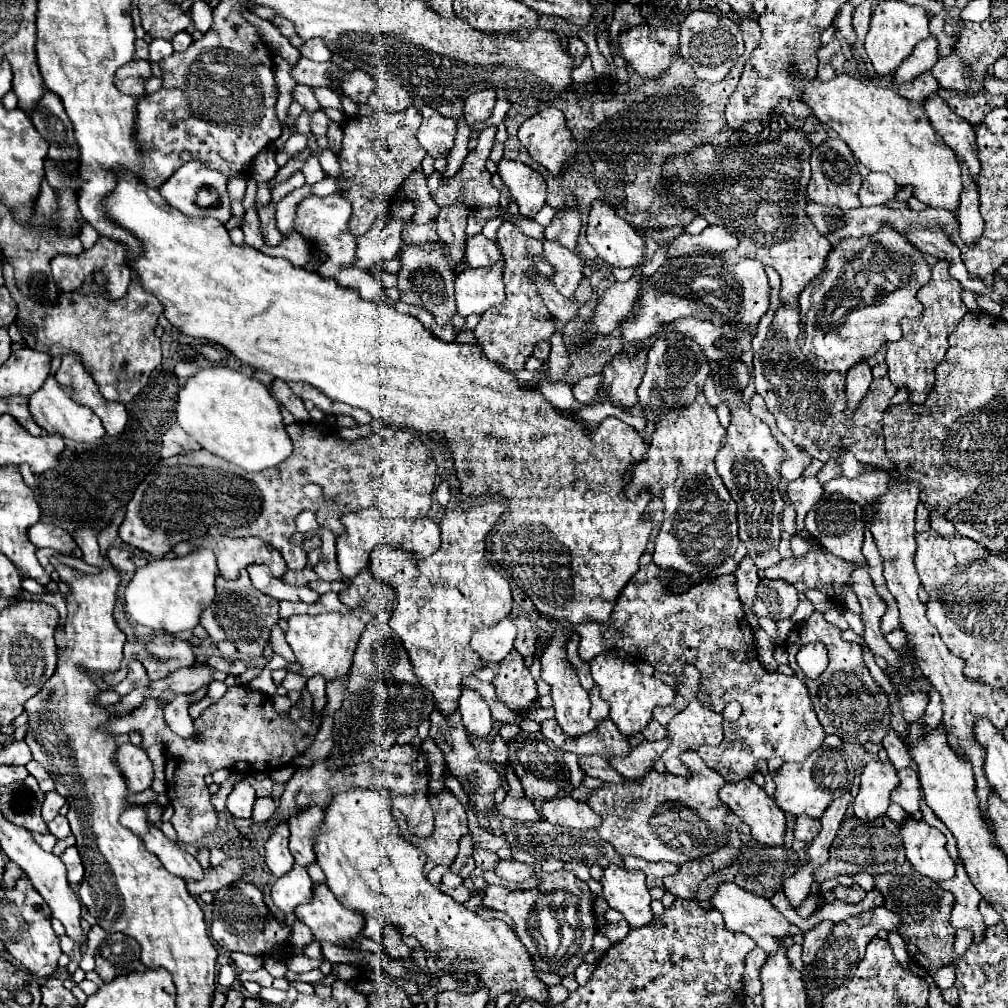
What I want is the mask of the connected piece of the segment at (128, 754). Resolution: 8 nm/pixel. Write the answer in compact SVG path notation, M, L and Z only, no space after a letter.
M125 742L117 748L117 762L123 770L123 776L129 782L131 792L143 792L151 788L153 782L153 762L147 752L131 742Z

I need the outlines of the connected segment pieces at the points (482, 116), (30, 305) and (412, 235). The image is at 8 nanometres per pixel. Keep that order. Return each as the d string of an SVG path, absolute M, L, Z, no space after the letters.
M481 90L471 94L463 106L465 122L473 124L473 122L487 120L495 108L495 102L497 102L497 94L493 90Z
M3 258L3 278L13 300L17 302L17 320L25 344L39 352L63 356L77 352L81 362L91 370L105 400L129 402L147 384L151 372L161 364L161 344L155 336L159 314L163 314L161 302L141 288L139 280L131 280L123 298L109 301L89 288L89 282L81 286L81 292L59 292L55 304L45 304L23 296L17 290L13 268Z
M431 220L429 224L425 224L425 226L415 226L415 228L409 228L407 232L405 232L405 242L421 242L421 240L437 240L439 242L439 238L437 238L437 232L435 232L435 222Z

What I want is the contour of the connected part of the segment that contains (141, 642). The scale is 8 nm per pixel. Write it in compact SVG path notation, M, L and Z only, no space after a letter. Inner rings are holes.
M124 606L115 607L114 618L119 629L127 634L127 642L125 642L123 648L123 660L119 672L115 672L115 674L105 674L105 682L107 682L109 687L113 688L125 678L128 672L127 666L131 658L141 660L141 664L145 666L145 670L147 670L147 674L149 674L149 680L165 678L167 674L175 672L177 668L191 668L191 666L195 664L195 654L193 654L193 644L191 644L191 642L181 640L181 638L175 638L175 636L171 636L171 634L167 634L167 632L154 632L150 628L142 627L133 621L124 609Z

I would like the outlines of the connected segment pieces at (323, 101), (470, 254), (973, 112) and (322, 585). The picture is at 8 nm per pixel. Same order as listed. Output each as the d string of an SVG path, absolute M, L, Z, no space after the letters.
M315 88L313 92L315 92L317 102L321 104L321 108L343 108L341 106L341 94L337 90L331 90L331 88Z
M483 234L467 238L465 262L467 262L469 268L483 268L483 266L495 264L499 260L499 256L501 256L501 252L495 246L495 242L485 238Z
M939 88L939 96L947 100L947 104L971 124L979 124L989 110L1006 106L1007 98L1003 94L993 95L987 92L981 94L957 94L947 88Z
M315 580L315 582L311 582L309 584L311 586L311 590L315 590L317 594L327 594L327 592L341 592L341 590L345 590L347 588L347 584L345 582L325 582L325 580Z

